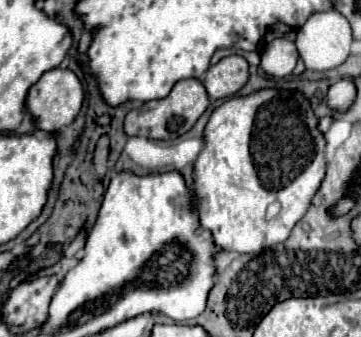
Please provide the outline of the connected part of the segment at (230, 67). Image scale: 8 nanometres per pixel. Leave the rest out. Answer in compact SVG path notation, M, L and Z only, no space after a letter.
M229 55L207 69L203 85L211 99L225 99L235 95L245 85L247 77L249 63L241 55Z

